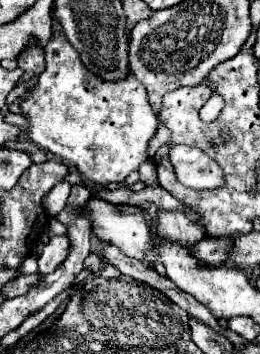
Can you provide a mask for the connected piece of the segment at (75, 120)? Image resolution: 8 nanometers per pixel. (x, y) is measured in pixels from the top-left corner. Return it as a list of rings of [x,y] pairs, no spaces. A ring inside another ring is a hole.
[[[56,21],[52,23],[52,39],[44,47],[44,53],[46,53],[46,69],[38,77],[38,85],[28,89],[18,99],[20,113],[28,121],[26,133],[32,143],[76,165],[80,175],[96,185],[122,183],[130,173],[136,173],[142,163],[154,161],[154,157],[148,155],[148,141],[156,135],[158,119],[148,103],[144,85],[140,85],[132,73],[124,81],[102,81],[100,77],[90,73],[82,65],[74,47],[64,39]]]

